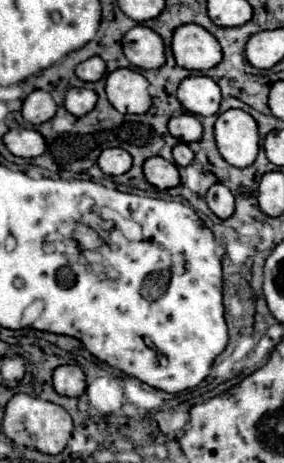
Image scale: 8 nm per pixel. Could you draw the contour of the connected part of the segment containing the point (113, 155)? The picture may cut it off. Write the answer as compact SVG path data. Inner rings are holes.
M106 148L98 158L98 166L104 174L118 176L118 174L124 174L130 170L132 156L122 148Z

